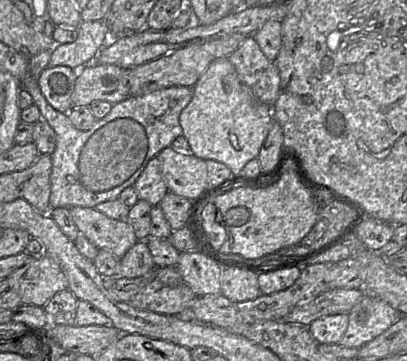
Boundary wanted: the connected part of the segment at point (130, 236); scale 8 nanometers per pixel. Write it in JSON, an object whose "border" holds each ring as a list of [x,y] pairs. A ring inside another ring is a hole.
{"border":[[[72,207],[70,213],[79,231],[98,249],[105,249],[121,259],[138,239],[127,221],[119,221],[95,208]]]}

